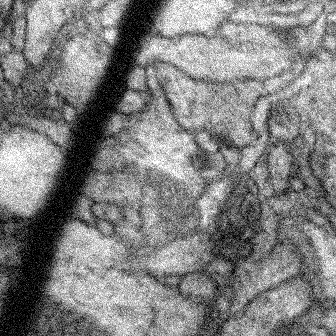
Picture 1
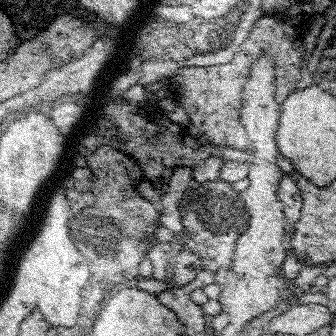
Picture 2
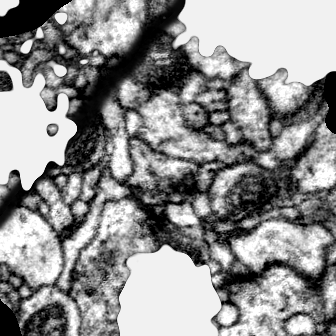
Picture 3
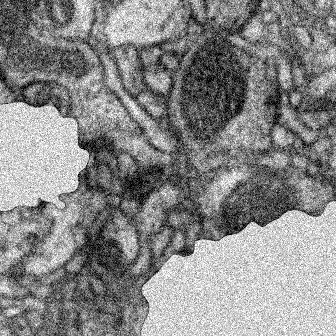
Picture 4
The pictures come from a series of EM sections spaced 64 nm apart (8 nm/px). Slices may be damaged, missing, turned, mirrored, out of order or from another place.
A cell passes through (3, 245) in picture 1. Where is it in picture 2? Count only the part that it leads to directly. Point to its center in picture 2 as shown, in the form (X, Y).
(112, 235)

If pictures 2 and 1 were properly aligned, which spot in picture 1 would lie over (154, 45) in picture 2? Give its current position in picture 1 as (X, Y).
(267, 167)

